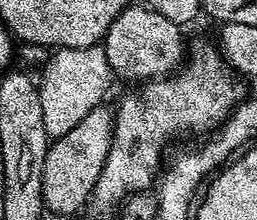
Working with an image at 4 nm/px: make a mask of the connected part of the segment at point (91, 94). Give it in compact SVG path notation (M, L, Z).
M100 44L84 49L59 47L51 54L38 83L44 128L51 139L55 139L76 128L92 108L103 103L114 73L108 64L105 47Z

